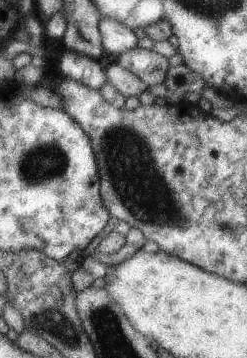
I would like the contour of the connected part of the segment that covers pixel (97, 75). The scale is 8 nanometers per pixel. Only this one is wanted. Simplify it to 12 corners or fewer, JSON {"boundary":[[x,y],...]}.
{"boundary":[[66,49],[57,72],[100,91],[107,73],[99,60]]}

